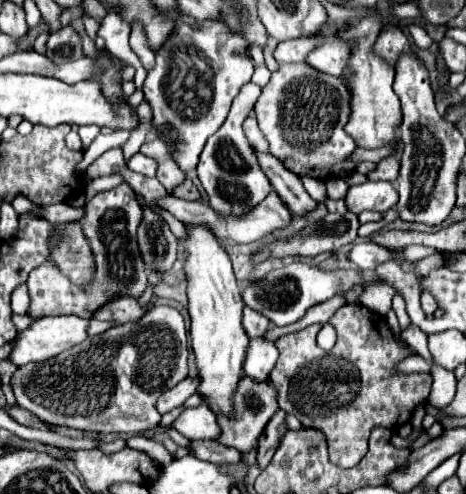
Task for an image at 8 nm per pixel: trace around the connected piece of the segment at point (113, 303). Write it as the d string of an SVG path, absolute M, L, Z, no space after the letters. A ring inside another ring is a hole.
M114 296L94 312L96 320L110 320L114 324L126 324L138 320L146 310L132 296Z

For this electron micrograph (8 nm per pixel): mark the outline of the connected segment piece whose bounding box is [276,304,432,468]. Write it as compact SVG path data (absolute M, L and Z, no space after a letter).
M346 304L336 310L330 318L338 340L330 352L324 352L316 346L316 334L322 324L312 324L300 332L286 334L276 340L276 348L280 350L280 398L278 404L288 414L294 414L306 428L318 428L328 438L330 460L340 468L354 468L368 450L368 436L372 426L384 428L400 428L410 422L412 412L418 402L426 400L430 394L432 376L430 374L412 374L412 376L394 376L394 364L402 360L402 356L410 356L408 348L402 348L394 338L386 324L386 318L378 312L368 310L360 304Z

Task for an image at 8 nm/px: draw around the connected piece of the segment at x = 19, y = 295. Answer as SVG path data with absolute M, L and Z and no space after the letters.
M20 284L14 292L12 292L12 312L14 314L26 314L30 308L30 294L28 294L28 286Z

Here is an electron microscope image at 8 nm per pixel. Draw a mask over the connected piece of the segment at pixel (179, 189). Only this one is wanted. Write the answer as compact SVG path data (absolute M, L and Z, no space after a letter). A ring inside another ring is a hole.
M186 178L180 186L176 186L172 194L174 194L176 198L184 198L184 200L198 200L198 198L200 198L200 192L196 190L196 186L192 184L190 178Z

